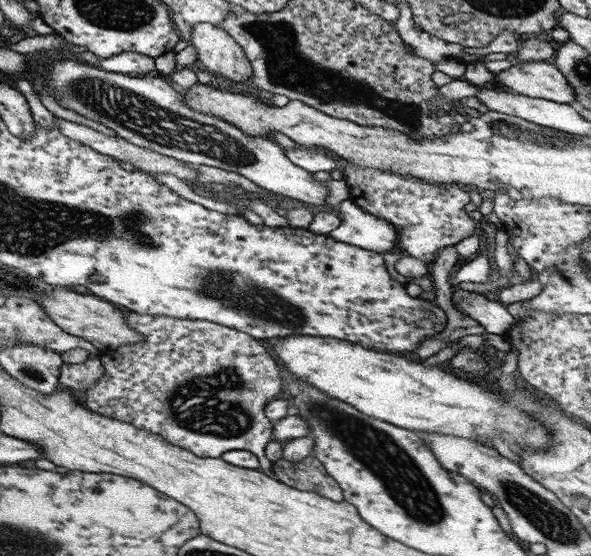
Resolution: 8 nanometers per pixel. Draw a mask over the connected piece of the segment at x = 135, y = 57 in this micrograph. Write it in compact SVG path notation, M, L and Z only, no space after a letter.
M124 51L104 59L98 57L98 65L104 71L130 75L145 73L146 76L151 76L155 72L154 58L132 51Z

